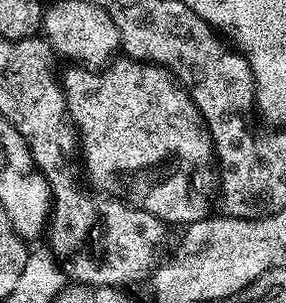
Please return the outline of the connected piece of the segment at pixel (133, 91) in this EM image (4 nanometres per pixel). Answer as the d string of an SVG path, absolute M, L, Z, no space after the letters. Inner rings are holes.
M115 59L113 62L107 63L101 70L91 70L86 66L70 66L72 68L67 70L66 77L63 75L60 80L66 93L66 110L69 119L72 121L73 127L74 124L78 127L78 136L82 139L82 160L86 163L86 176L90 179L91 186L95 188L93 191L95 193L103 192L106 196L115 196L113 198L115 201L132 208L144 210L156 217L157 220L161 220L170 226L173 226L173 224L185 226L197 220L203 220L205 216L211 215L213 208L210 207L213 206L214 200L216 204L216 193L220 188L220 176L216 171L214 139L210 137L205 118L196 106L196 102L190 97L190 93L162 65L145 60L121 59Z

